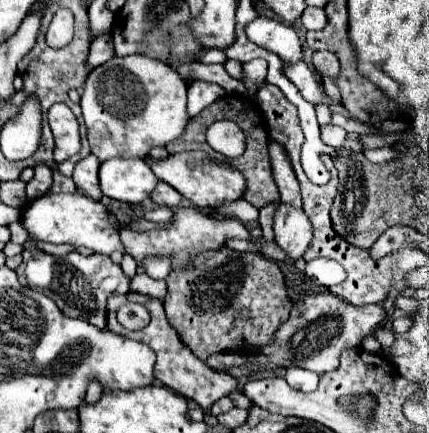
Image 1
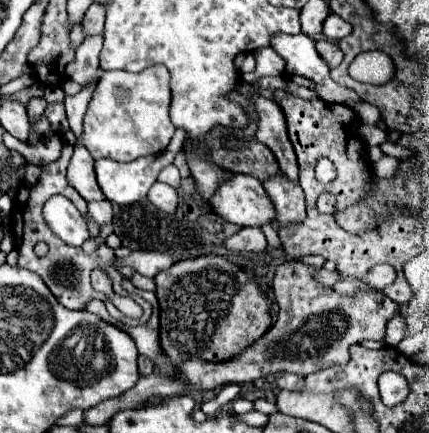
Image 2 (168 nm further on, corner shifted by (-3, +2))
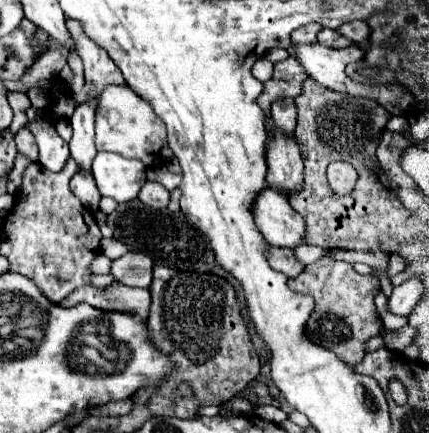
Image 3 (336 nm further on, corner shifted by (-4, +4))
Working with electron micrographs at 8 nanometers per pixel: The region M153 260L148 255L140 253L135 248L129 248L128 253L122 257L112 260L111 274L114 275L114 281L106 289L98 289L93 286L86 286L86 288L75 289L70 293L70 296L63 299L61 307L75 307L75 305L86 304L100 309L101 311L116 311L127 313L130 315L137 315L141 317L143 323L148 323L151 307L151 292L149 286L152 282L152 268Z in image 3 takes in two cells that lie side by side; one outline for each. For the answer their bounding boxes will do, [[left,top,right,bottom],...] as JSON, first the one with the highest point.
[[111,248,153,288],[58,280,151,324]]

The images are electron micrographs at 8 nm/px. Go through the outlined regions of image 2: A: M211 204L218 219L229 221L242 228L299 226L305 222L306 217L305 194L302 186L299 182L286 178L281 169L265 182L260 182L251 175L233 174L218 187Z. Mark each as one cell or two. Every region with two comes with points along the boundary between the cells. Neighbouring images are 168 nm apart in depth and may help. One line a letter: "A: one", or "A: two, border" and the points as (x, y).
A: two, border (262, 182), (263, 189), (273, 203), (276, 225)

